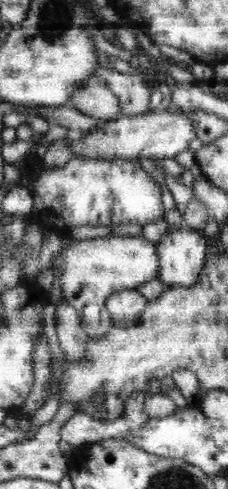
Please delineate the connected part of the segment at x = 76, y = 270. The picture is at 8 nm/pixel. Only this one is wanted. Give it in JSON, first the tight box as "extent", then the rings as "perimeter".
{"extent":[52,236,159,340],"perimeter":[[[113,236],[73,241],[61,252],[59,259],[52,260],[53,272],[60,270],[63,300],[72,304],[85,331],[95,340],[105,336],[114,326],[106,300],[111,294],[123,289],[137,289],[144,282],[153,280],[159,272],[157,244],[140,236]]]}

